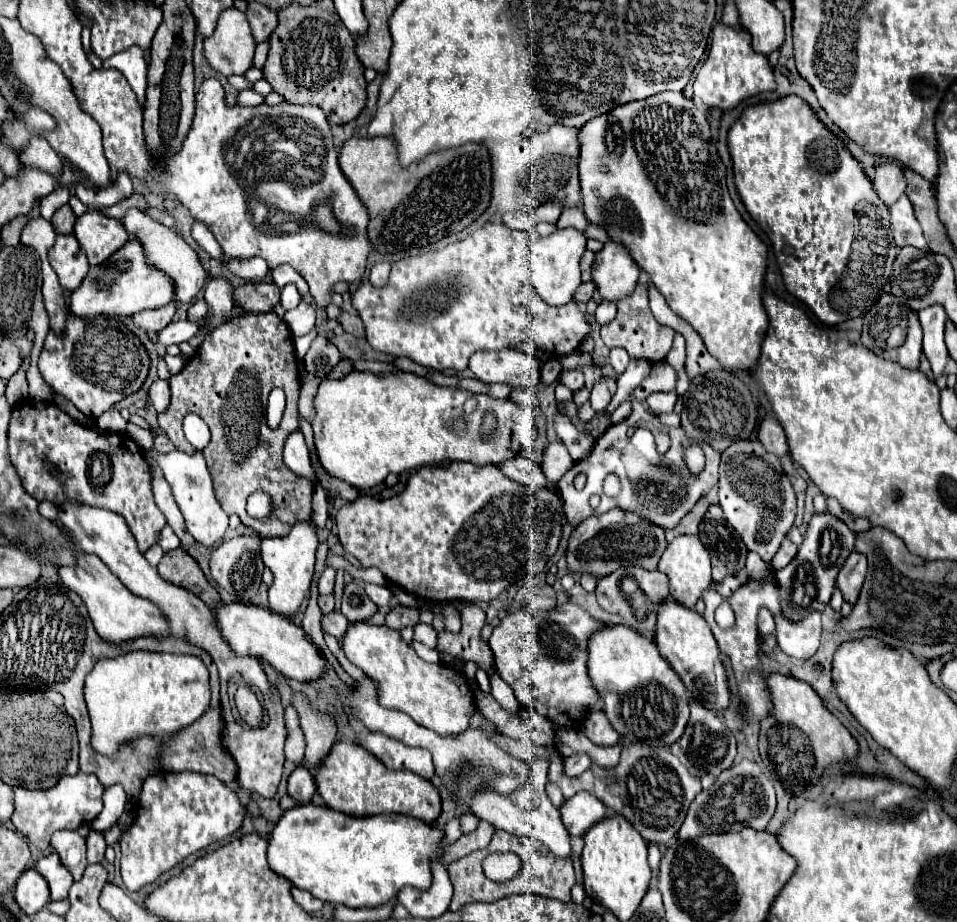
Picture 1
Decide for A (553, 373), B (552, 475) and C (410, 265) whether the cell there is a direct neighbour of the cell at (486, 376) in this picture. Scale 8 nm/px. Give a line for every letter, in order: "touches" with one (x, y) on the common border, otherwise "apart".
A: touches (540, 375)
B: apart
C: touches (486, 349)

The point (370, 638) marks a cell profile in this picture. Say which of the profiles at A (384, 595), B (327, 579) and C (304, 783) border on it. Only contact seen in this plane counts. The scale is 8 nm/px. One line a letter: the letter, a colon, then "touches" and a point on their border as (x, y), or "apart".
A: apart
B: apart
C: apart

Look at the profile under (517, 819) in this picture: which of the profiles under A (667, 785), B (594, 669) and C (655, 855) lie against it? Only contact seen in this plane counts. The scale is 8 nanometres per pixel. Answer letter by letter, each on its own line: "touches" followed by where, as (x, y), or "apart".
A: touches (548, 765)
B: apart
C: apart

